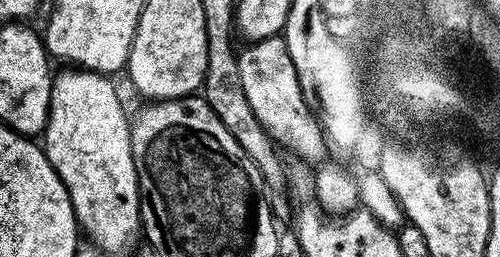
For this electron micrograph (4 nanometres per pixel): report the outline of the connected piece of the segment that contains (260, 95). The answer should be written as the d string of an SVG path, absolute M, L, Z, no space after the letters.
M283 36L267 37L261 41L245 44L243 47L242 51L240 49L237 52L238 72L246 99L257 121L275 144L292 151L303 160L301 161L303 164L310 167L322 165L330 155L328 143L308 101L302 95L293 59L290 58Z

